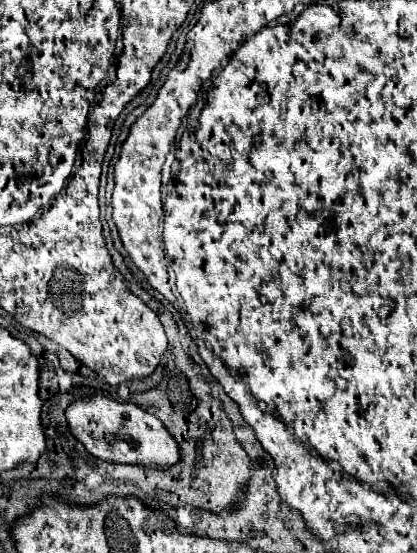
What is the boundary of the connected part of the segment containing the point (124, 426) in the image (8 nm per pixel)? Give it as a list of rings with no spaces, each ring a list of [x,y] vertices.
[[[92,394],[80,398],[66,408],[66,422],[70,434],[84,444],[84,448],[106,462],[116,464],[174,464],[178,462],[178,446],[164,428],[164,424],[132,402],[116,402],[106,396]]]

